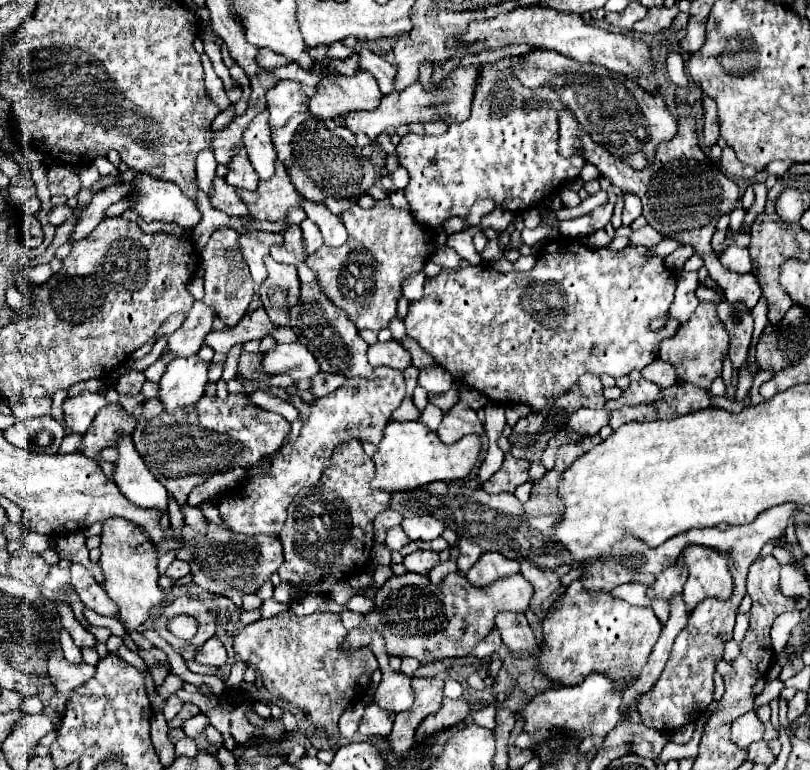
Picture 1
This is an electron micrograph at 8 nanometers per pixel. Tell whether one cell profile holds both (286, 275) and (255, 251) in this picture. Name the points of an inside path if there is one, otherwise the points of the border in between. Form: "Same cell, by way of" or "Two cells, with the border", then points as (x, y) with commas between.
Two cells, with the border (260, 286), (263, 284), (265, 277), (267, 277), (268, 275), (266, 263), (264, 262), (264, 260), (267, 255), (270, 255)

